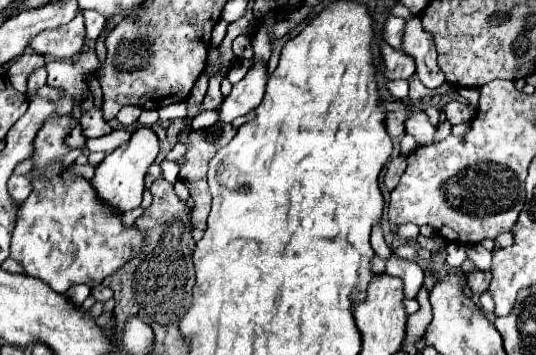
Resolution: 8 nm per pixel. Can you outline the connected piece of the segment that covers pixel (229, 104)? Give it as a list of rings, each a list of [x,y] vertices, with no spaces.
[[[253,58],[245,78],[233,86],[231,94],[219,108],[219,120],[233,122],[235,118],[245,116],[255,106],[259,106],[265,94],[265,84],[267,84],[267,64],[259,58]]]

